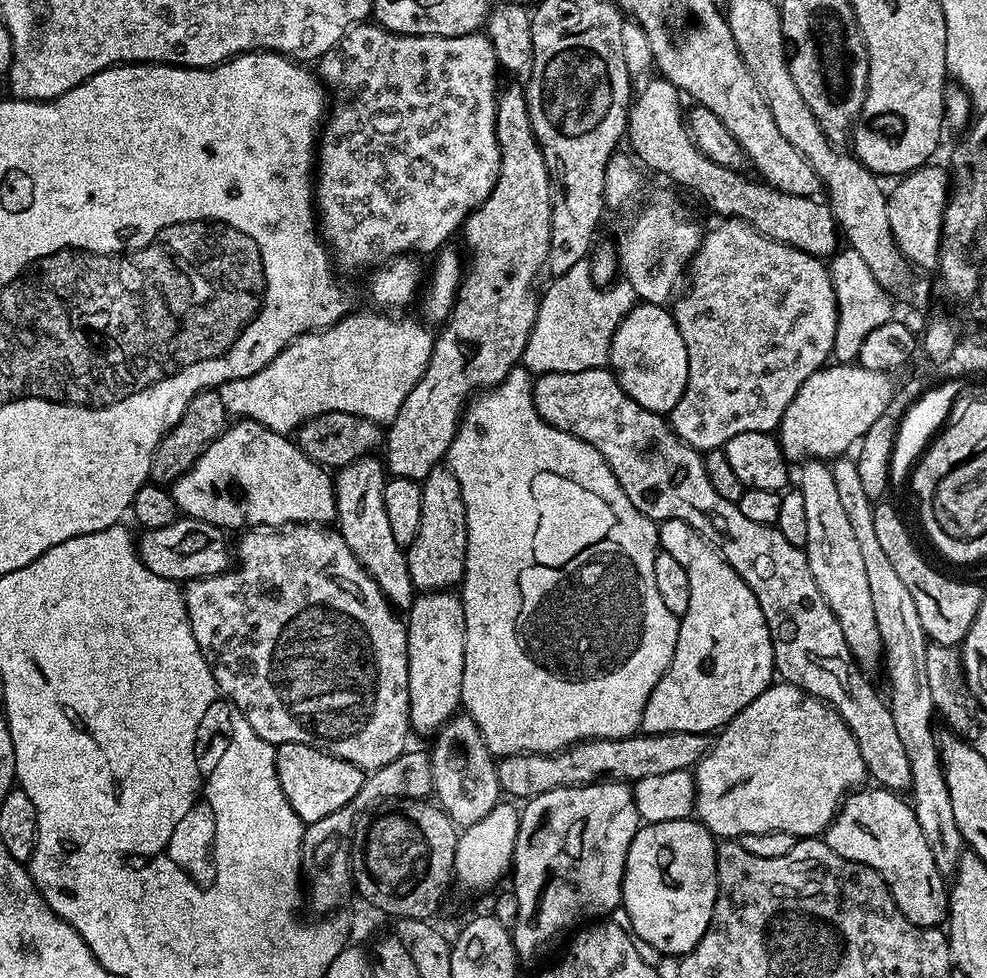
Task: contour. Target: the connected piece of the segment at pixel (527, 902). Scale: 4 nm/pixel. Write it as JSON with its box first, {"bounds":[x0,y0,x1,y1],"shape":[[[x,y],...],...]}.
{"bounds":[510,780,642,962],"shape":[[[597,780],[595,784],[575,788],[546,790],[546,794],[533,796],[523,805],[510,869],[510,890],[517,898],[517,918],[510,931],[516,955],[521,961],[526,962],[535,952],[542,951],[544,943],[554,939],[559,932],[575,929],[581,922],[593,918],[607,917],[621,907],[626,854],[640,827],[642,821],[632,784],[622,780]]]}

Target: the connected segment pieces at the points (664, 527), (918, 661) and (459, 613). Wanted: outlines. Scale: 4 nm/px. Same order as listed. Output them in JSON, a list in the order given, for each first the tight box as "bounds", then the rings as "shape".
[{"bounds":[640,520,776,734],"shape":[[[681,520],[659,521],[658,544],[664,552],[673,555],[682,570],[686,570],[686,575],[690,578],[690,606],[686,614],[679,617],[678,646],[674,650],[674,658],[646,702],[640,728],[648,734],[712,734],[730,723],[743,708],[754,702],[754,698],[758,698],[758,694],[765,692],[773,683],[776,663],[772,653],[772,632],[762,614],[762,606],[758,606],[758,598],[752,593],[748,583],[690,525]]]},{"bounds":[830,458,966,878],"shape":[[[852,458],[840,459],[833,459],[830,464],[834,474],[834,487],[838,490],[838,498],[842,501],[846,518],[854,529],[854,539],[861,550],[862,563],[866,565],[870,598],[874,598],[874,618],[878,618],[878,634],[882,634],[884,647],[882,664],[883,667],[888,667],[888,684],[892,687],[890,707],[894,726],[898,729],[898,738],[902,738],[902,746],[906,746],[906,758],[910,758],[910,803],[916,811],[918,826],[922,826],[922,834],[926,834],[930,854],[934,854],[934,862],[940,875],[948,878],[955,873],[966,845],[958,830],[958,822],[954,822],[954,806],[950,806],[950,790],[946,786],[944,766],[940,762],[938,732],[932,729],[932,716],[935,717],[937,711],[930,694],[930,681],[926,679],[926,650],[930,641],[922,630],[922,618],[918,618],[918,606],[914,606],[909,588],[894,571],[890,557],[878,543],[878,533],[874,531],[874,500],[866,494],[866,486],[862,482],[862,474],[856,461]]]},{"bounds":[406,590,466,733],"shape":[[[452,590],[421,591],[406,612],[408,630],[408,722],[413,733],[435,733],[461,707],[462,674],[466,662],[464,604]]]}]

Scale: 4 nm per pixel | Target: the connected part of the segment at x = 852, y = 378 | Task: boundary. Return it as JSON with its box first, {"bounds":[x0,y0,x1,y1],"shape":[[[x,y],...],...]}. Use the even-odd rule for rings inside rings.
{"bounds":[780,362,898,462],"shape":[[[832,362],[819,368],[794,394],[780,419],[780,449],[792,462],[803,462],[817,455],[828,462],[837,455],[836,448],[859,445],[860,439],[889,411],[898,392],[898,384],[886,372],[866,370],[856,362]]]}

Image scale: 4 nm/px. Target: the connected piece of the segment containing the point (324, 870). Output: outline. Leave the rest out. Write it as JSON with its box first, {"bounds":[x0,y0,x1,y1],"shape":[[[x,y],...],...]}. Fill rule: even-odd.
{"bounds":[300,750,434,914],"shape":[[[405,750],[394,762],[369,771],[364,778],[362,790],[354,794],[351,804],[342,810],[334,810],[334,814],[326,814],[318,822],[307,825],[304,830],[304,841],[300,844],[300,862],[303,875],[306,877],[306,900],[312,903],[316,914],[332,914],[336,908],[351,893],[354,888],[350,879],[350,855],[344,849],[344,836],[352,832],[356,824],[356,815],[372,808],[376,800],[392,800],[404,798],[422,800],[431,797],[434,792],[432,783],[432,761],[429,753]]]}

